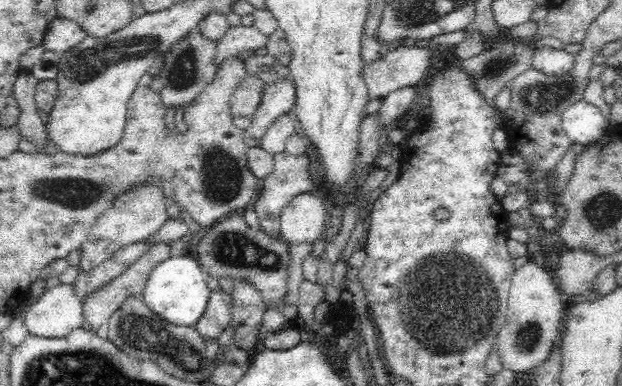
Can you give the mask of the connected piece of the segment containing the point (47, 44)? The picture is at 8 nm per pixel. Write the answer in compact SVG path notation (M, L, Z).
M58 16L50 21L42 44L48 51L66 51L78 45L86 34L78 22Z

